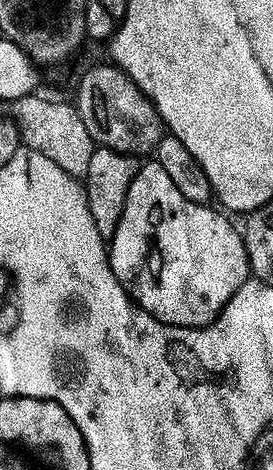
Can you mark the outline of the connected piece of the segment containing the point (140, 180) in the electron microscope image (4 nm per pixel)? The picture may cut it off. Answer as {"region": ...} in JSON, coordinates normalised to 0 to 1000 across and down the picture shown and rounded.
{"region":[[[579,345],[527,347],[473,396],[458,447],[443,472],[414,504],[418,517],[465,517],[465,528],[418,530],[403,547],[407,570],[421,587],[454,600],[495,596],[495,604],[462,606],[484,634],[538,630],[553,636],[546,662],[593,689],[630,689],[667,698],[747,698],[777,689],[802,662],[853,634],[853,626],[908,602],[919,568],[905,534],[890,521],[879,487],[828,468],[813,449],[784,451],[758,434],[711,434],[634,396],[634,379],[590,362]]]}

